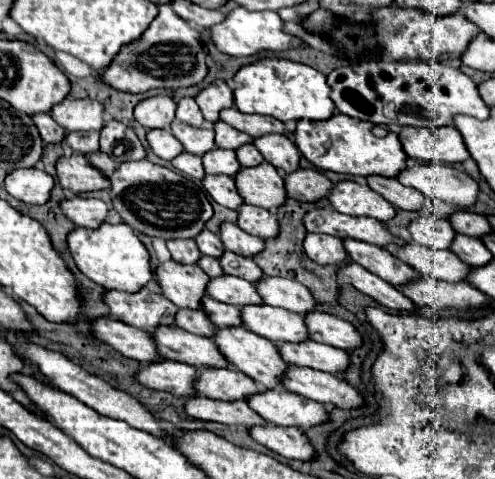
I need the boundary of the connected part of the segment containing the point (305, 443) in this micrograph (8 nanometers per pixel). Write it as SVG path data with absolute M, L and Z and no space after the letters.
M274 424L258 426L250 430L252 438L266 446L268 450L290 458L290 460L312 460L314 458L314 446L310 444L308 436L300 428L282 428Z

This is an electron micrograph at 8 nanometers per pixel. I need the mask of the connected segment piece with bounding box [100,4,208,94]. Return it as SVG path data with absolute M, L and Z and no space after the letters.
M168 4L158 6L158 16L144 32L144 36L128 46L114 58L114 62L100 74L100 78L116 90L142 94L156 88L188 88L200 84L206 74L208 50L202 46L200 32L192 28L186 20L176 16Z

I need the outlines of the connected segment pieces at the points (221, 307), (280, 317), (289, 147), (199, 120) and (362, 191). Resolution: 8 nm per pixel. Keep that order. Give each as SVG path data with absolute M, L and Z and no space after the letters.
M204 296L204 312L206 316L218 326L218 328L230 328L230 326L242 326L240 320L240 308L218 302L210 296Z
M268 304L244 306L242 320L244 320L244 328L276 344L282 344L282 342L300 344L304 340L310 340L304 324L304 316L298 316L294 312L280 310Z
M270 134L254 140L254 146L262 152L264 160L270 162L274 168L282 168L286 174L300 168L300 150L296 144L282 134Z
M182 98L182 100L178 102L176 118L178 118L180 122L192 124L192 126L202 126L202 124L206 124L206 120L204 120L204 116L202 116L202 112L200 112L200 108L198 108L198 104L196 104L194 98Z
M354 180L336 184L328 200L338 212L348 216L370 216L380 222L388 222L396 216L392 204L388 204L380 194L370 190L366 184Z

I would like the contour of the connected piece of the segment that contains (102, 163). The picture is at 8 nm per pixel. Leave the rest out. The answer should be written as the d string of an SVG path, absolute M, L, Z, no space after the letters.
M96 152L96 154L90 154L88 156L88 160L90 160L90 164L92 166L96 166L100 172L104 172L106 176L110 176L116 168L118 168L118 164L110 158L110 156L106 156L104 152Z

